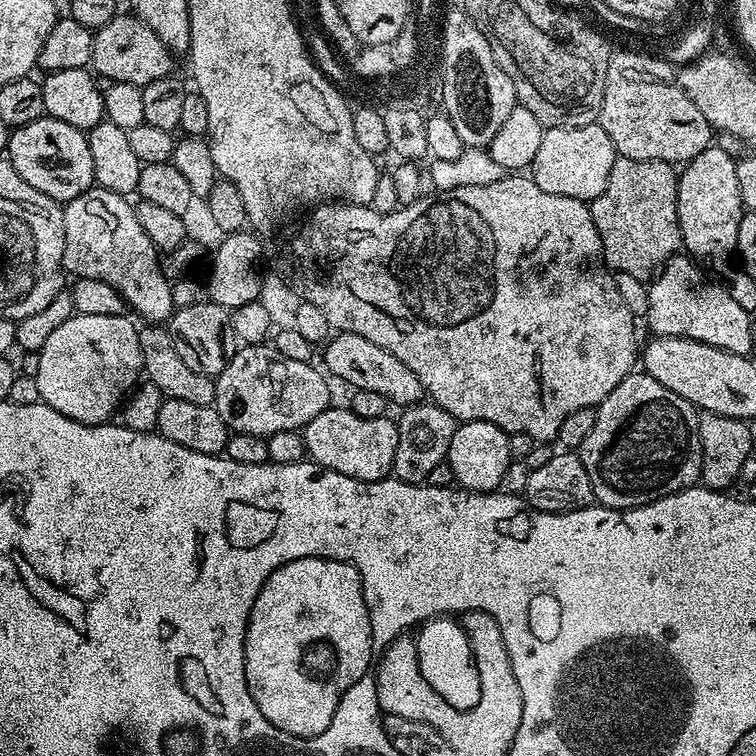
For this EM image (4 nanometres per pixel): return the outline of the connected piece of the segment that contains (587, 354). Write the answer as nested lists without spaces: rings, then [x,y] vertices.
[[[507,174],[500,181],[493,182],[490,185],[461,186],[458,189],[446,190],[445,192],[436,190],[432,194],[433,196],[421,195],[420,199],[413,204],[396,206],[393,212],[375,212],[375,207],[367,204],[350,204],[347,202],[324,202],[313,207],[307,213],[307,216],[309,215],[308,221],[297,230],[296,237],[293,238],[292,245],[288,248],[288,268],[292,271],[292,276],[290,275],[291,287],[296,289],[302,300],[304,296],[305,301],[303,300],[303,303],[305,305],[308,303],[310,307],[317,308],[320,311],[321,318],[332,327],[332,330],[358,334],[358,338],[366,338],[369,342],[374,342],[374,346],[382,346],[382,350],[394,354],[394,358],[398,358],[398,362],[403,362],[409,370],[414,370],[414,375],[418,377],[418,382],[422,382],[431,403],[442,406],[442,410],[449,412],[457,422],[465,420],[494,422],[494,426],[498,426],[503,432],[509,434],[526,434],[537,442],[555,441],[558,430],[562,430],[562,422],[566,422],[566,418],[570,414],[574,414],[574,410],[595,408],[596,405],[602,403],[606,394],[610,394],[610,390],[614,390],[614,386],[618,386],[618,382],[622,382],[622,378],[629,376],[638,364],[638,344],[636,348],[636,324],[638,324],[638,320],[637,317],[632,315],[632,312],[626,306],[626,302],[622,302],[622,298],[618,294],[616,277],[609,271],[602,259],[600,239],[598,238],[598,230],[594,226],[591,207],[578,198],[566,198],[562,194],[546,194],[546,190],[542,190],[542,186],[534,183],[531,175],[528,174]]]

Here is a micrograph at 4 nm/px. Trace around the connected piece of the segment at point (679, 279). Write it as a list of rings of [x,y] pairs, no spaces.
[[[677,254],[664,265],[662,271],[651,281],[648,289],[648,297],[650,298],[650,306],[648,307],[648,315],[646,317],[646,323],[653,328],[653,333],[656,336],[685,336],[691,340],[697,340],[698,342],[706,342],[710,346],[718,346],[722,350],[726,350],[730,354],[738,354],[739,356],[748,356],[751,353],[752,348],[752,319],[753,317],[746,311],[742,310],[742,306],[738,306],[738,302],[734,302],[734,298],[730,298],[727,287],[723,283],[715,282],[711,284],[710,281],[704,277],[705,269],[701,267],[695,259],[689,258],[684,254]]]

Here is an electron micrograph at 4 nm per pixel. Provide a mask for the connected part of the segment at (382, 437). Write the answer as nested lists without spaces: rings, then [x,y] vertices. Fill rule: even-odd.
[[[330,406],[302,429],[304,451],[312,463],[346,474],[346,478],[358,478],[362,482],[387,480],[392,476],[394,450],[398,450],[396,425],[397,421],[388,416],[358,418],[351,407]]]

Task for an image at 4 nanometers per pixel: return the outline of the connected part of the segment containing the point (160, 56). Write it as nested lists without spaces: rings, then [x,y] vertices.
[[[117,14],[106,26],[95,29],[92,38],[91,71],[105,81],[117,84],[130,82],[139,88],[154,82],[155,79],[171,77],[174,54],[160,38],[150,30],[150,26],[142,23],[135,14]]]

